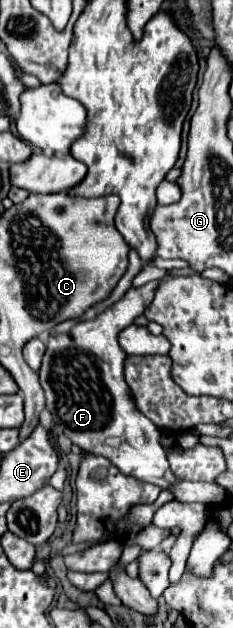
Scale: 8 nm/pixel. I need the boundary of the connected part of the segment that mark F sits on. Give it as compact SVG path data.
M150 281L142 287L130 287L118 303L102 311L96 319L78 323L64 335L52 335L38 375L46 393L46 409L74 445L86 453L108 457L124 475L172 489L180 479L170 471L158 427L134 407L134 399L124 381L126 353L118 345L118 333L144 313L154 299L158 283Z

